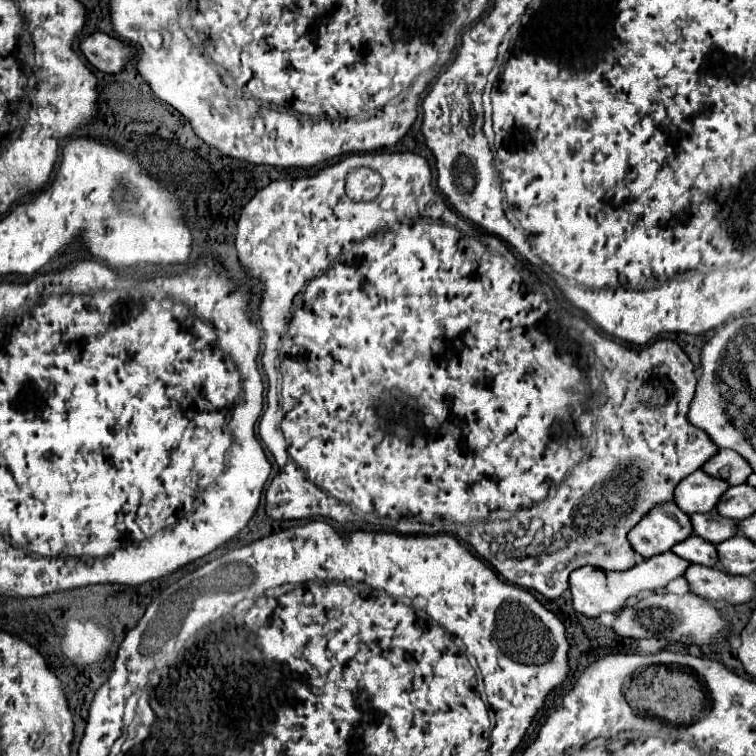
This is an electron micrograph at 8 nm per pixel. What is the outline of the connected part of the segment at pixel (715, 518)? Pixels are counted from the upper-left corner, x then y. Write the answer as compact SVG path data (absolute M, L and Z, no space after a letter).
M707 512L707 514L693 514L691 516L691 524L693 524L693 534L719 544L727 538L737 536L735 534L735 524L737 520L727 520L725 516L719 516L719 512Z

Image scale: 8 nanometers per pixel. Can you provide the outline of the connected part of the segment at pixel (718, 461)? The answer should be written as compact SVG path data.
M719 450L705 466L703 470L709 476L727 480L727 484L735 486L735 484L743 484L747 480L747 476L751 476L751 466L747 464L747 460L743 460L737 452L731 450Z

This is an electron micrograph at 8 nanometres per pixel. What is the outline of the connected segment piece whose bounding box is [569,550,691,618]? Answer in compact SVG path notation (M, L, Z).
M663 552L657 554L653 558L647 558L639 564L635 564L633 568L625 570L625 572L607 572L607 570L599 570L599 568L591 568L591 566L583 566L579 570L575 570L569 578L571 584L571 594L573 594L573 608L587 616L587 618L597 618L603 612L611 612L617 614L619 610L625 608L627 600L637 596L643 590L663 590L671 580L683 576L683 572L691 566L691 562L675 556L675 552Z

